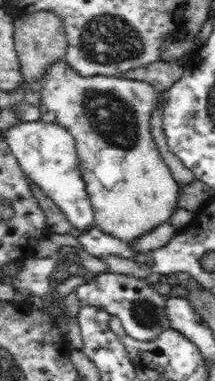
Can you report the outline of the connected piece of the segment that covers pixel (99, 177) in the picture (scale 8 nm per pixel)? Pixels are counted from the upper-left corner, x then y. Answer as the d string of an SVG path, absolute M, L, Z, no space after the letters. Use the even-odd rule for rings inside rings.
M53 62L40 78L41 120L58 123L72 135L81 179L91 201L94 227L118 241L136 241L154 231L180 209L182 184L176 182L152 133L150 115L156 107L154 85L140 77L84 77L66 71L66 63ZM80 83L80 85L62 85Z

